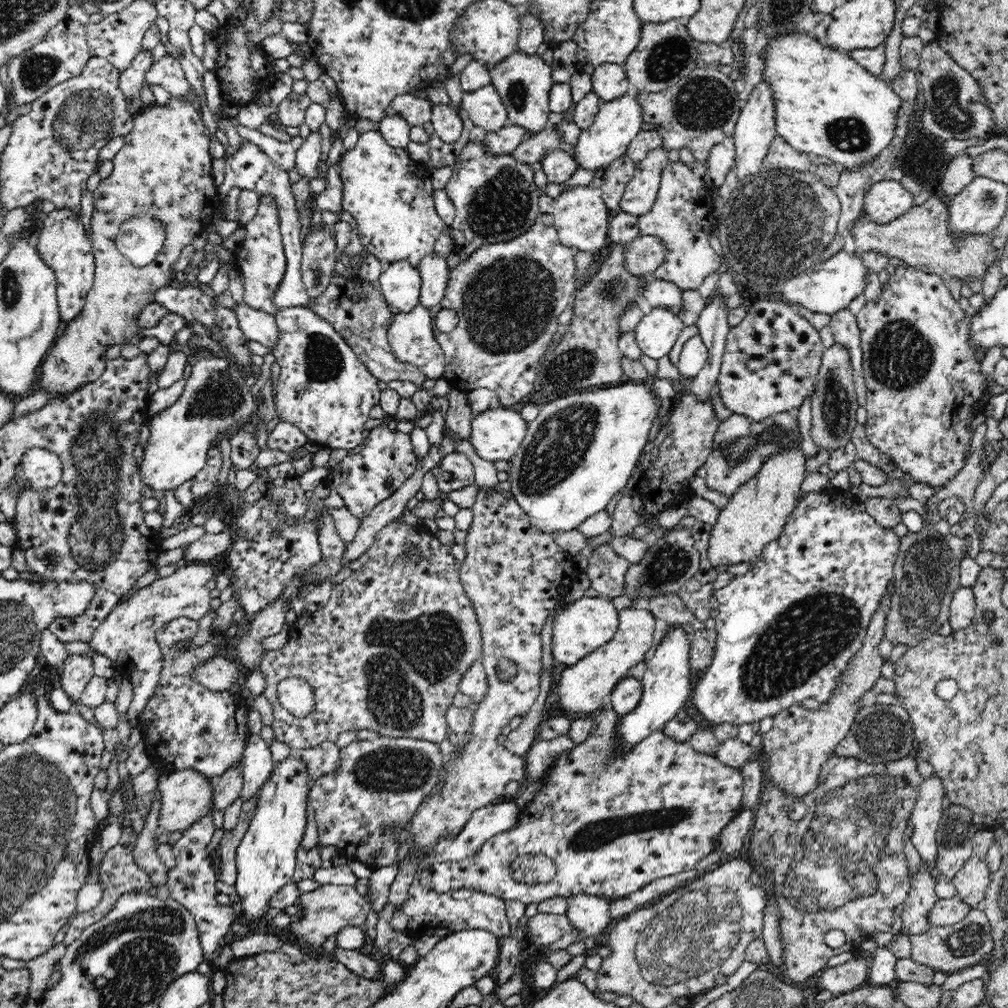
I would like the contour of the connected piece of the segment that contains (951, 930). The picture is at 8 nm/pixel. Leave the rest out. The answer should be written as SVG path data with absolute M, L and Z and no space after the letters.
M971 910L961 922L945 926L931 926L925 933L909 935L911 942L910 958L918 964L930 966L935 971L946 974L962 970L982 960L993 948L991 926L982 910Z

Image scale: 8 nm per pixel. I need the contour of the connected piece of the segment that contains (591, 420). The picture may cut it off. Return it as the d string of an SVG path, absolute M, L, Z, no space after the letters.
M628 381L596 392L580 392L548 402L542 406L536 420L527 424L522 445L509 462L511 482L509 493L528 515L532 527L542 534L568 532L577 529L587 518L604 511L618 492L626 489L626 482L636 466L652 421L658 412L658 400L644 384Z

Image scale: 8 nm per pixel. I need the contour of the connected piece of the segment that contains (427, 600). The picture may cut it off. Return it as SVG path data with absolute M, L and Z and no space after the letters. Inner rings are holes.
M397 520L389 522L384 528L376 532L372 546L359 559L362 562L362 567L353 571L351 576L348 576L348 578L334 586L329 601L322 609L317 610L315 613L304 612L303 615L297 617L290 625L289 640L286 646L279 650L269 650L258 668L266 677L264 696L268 698L273 706L274 720L271 727L275 734L275 740L284 742L284 744L290 746L294 751L316 746L316 744L320 744L326 740L335 741L346 730L359 731L363 728L376 730L381 736L390 738L406 737L428 740L439 744L443 740L446 740L451 733L445 714L447 708L453 704L452 700L454 696L459 692L460 681L467 673L467 670L483 657L484 639L482 639L480 623L478 622L471 598L468 598L459 577L461 563L452 555L451 548L442 544L438 538L434 537L434 533L426 526L410 525L404 523L404 521L398 522ZM290 676L305 678L313 688L315 705L313 710L308 713L308 716L304 718L296 718L296 716L290 715L277 698L278 684L285 678L290 678Z

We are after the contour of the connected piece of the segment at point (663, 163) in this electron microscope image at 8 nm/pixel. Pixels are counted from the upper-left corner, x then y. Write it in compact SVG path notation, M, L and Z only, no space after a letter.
M664 148L648 152L646 159L636 164L634 176L626 184L618 211L637 217L645 215L655 203L662 182L663 170L670 163Z

